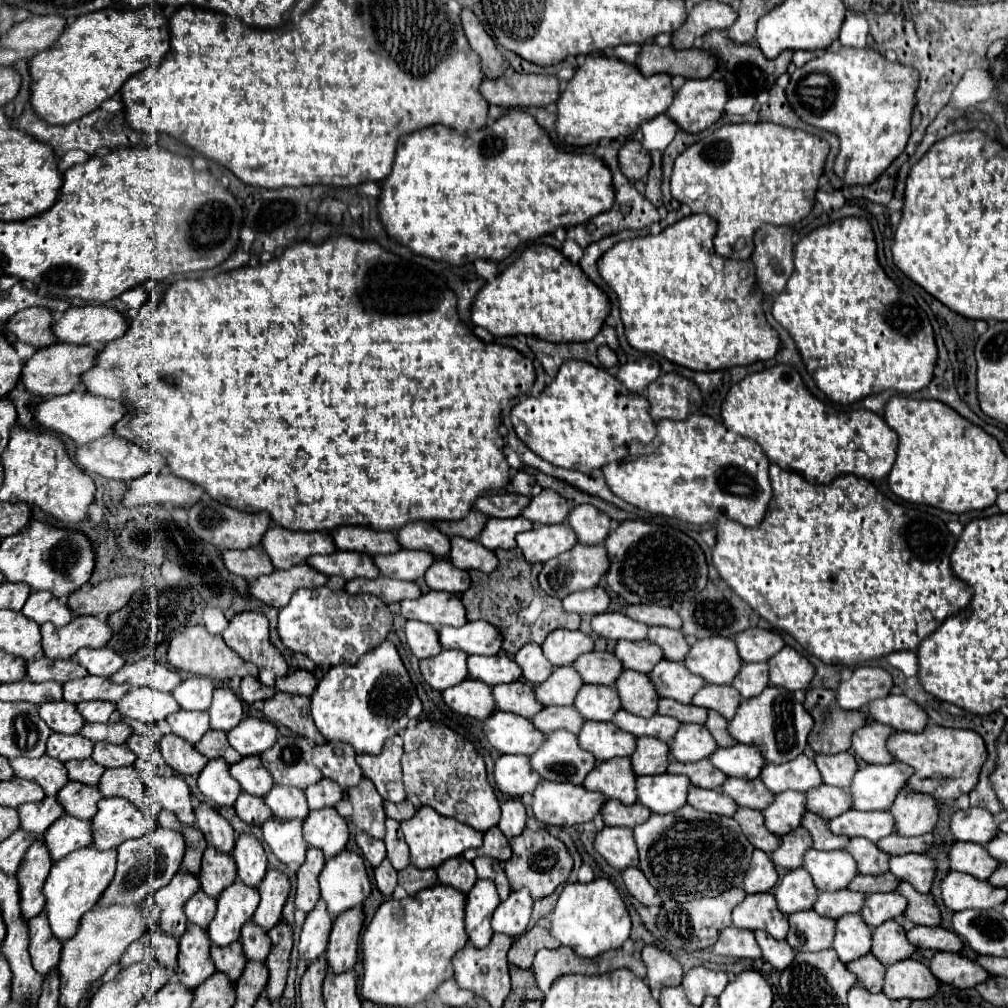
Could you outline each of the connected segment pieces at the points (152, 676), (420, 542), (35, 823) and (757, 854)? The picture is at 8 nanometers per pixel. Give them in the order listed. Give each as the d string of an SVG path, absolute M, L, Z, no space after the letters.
M144 657L136 663L124 665L120 671L116 671L112 675L114 683L128 683L132 687L140 687L140 685L150 685L156 681L164 681L170 683L170 691L182 681L180 675L174 669L168 669L164 665L160 665L154 657Z
M416 521L398 529L398 541L404 549L420 549L444 557L450 553L450 539L438 531L432 521Z
M56 795L52 797L44 797L42 803L26 803L22 807L18 807L20 813L20 827L26 831L32 831L38 835L38 839L42 839L44 831L64 813Z
M754 851L750 869L744 877L744 891L746 893L760 893L770 891L778 883L778 871L774 863L770 863L770 855L764 851Z

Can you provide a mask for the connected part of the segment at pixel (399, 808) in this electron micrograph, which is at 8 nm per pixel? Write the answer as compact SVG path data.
M404 799L402 803L386 801L386 803L384 803L384 811L386 811L388 817L392 817L392 819L396 819L396 821L406 821L406 819L410 819L410 815L416 813L414 805L412 805L408 799Z

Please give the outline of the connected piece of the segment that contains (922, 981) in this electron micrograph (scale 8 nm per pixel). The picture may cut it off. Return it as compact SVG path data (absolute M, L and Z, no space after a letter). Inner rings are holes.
M906 959L886 967L884 995L890 999L930 999L940 987L940 981L934 979L932 971L916 961Z

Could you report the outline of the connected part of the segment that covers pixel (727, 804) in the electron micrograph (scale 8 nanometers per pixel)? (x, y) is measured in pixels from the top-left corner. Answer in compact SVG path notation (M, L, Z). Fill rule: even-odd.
M690 787L688 803L700 811L718 813L718 815L726 815L726 817L732 817L734 811L738 809L738 805L728 795L722 795L722 791L700 789L700 787Z

